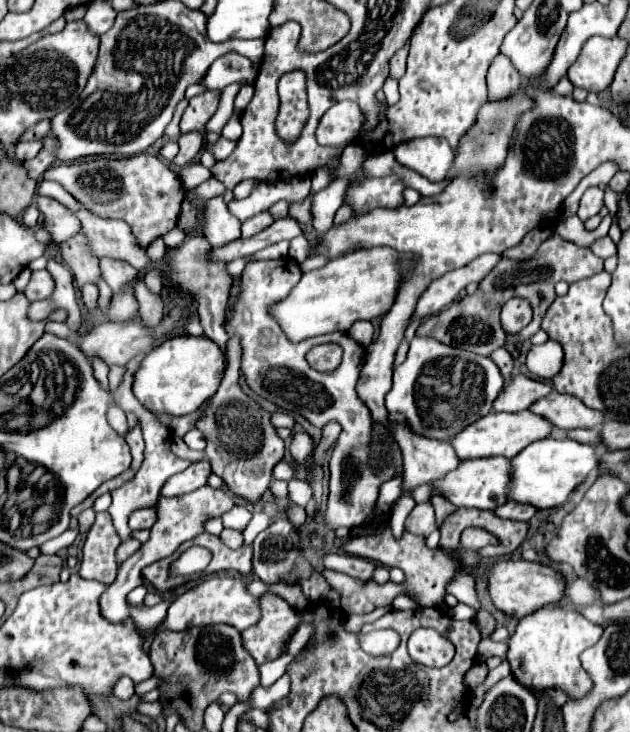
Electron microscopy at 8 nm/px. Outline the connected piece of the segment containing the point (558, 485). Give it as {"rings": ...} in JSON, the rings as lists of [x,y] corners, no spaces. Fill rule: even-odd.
{"rings":[[[544,438],[526,446],[512,462],[512,482],[508,496],[516,502],[528,502],[538,510],[550,510],[568,500],[568,496],[592,474],[598,472],[600,454],[594,446],[570,438]]]}

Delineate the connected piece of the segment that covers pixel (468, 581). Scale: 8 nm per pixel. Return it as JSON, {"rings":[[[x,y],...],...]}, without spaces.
{"rings":[[[466,572],[464,574],[456,574],[456,578],[448,586],[448,594],[456,596],[458,602],[464,602],[470,608],[480,610],[480,600],[478,600],[478,594],[474,590],[474,578],[470,574],[466,574]]]}

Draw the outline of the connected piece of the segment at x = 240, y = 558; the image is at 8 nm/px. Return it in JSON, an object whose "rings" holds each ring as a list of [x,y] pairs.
{"rings":[[[202,532],[188,544],[204,546],[212,552],[212,562],[208,566],[208,574],[222,572],[222,570],[234,570],[242,576],[252,576],[252,544],[242,544],[240,548],[232,550],[218,536],[212,536],[208,532]]]}

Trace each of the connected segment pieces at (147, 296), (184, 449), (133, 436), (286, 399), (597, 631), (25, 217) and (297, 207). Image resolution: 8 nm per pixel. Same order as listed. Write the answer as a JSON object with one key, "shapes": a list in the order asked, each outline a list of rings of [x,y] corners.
{"shapes":[[[[142,278],[134,286],[134,294],[139,304],[139,315],[146,326],[156,326],[163,318],[164,304],[160,297],[150,294],[150,290],[144,286]]],[[[174,438],[174,440],[172,440],[172,452],[174,452],[176,456],[180,456],[180,458],[190,460],[190,462],[204,460],[204,450],[198,450],[198,452],[190,450],[190,448],[184,444],[184,440],[182,440],[182,438]]],[[[136,424],[136,426],[132,428],[132,432],[126,436],[126,442],[128,442],[128,446],[130,446],[132,468],[138,470],[138,468],[140,468],[140,462],[142,462],[144,458],[143,452],[145,448],[140,424]]],[[[289,256],[248,262],[242,274],[240,298],[234,306],[232,318],[228,320],[226,332],[242,338],[242,372],[248,386],[256,394],[282,406],[284,410],[302,414],[310,424],[318,428],[324,428],[328,422],[338,422],[342,426],[330,458],[330,500],[326,508],[326,526],[332,530],[340,526],[354,528],[374,512],[380,484],[394,476],[394,468],[388,468],[386,464],[368,466],[372,420],[370,410],[360,398],[356,398],[354,390],[360,368],[364,364],[364,350],[358,346],[358,362],[352,362],[352,366],[342,366],[346,370],[316,372],[304,358],[306,352],[316,346],[314,338],[306,338],[296,344],[288,342],[278,322],[270,318],[270,306],[284,300],[288,296],[288,290],[292,290],[300,278],[302,270],[298,262]]],[[[560,606],[540,608],[518,622],[516,632],[508,640],[510,650],[506,660],[512,666],[514,678],[522,686],[534,690],[558,688],[564,690],[570,700],[580,700],[584,698],[584,694],[588,694],[588,690],[592,690],[592,678],[582,668],[578,658],[586,648],[594,646],[600,640],[602,632],[604,628],[600,624],[590,622],[574,608],[570,610],[564,610]]],[[[32,202],[32,204],[26,208],[26,210],[22,214],[21,222],[28,228],[33,228],[37,225],[38,217],[40,212],[38,210],[36,202]]],[[[308,196],[304,202],[290,202],[290,216],[300,220],[302,224],[312,224],[312,196]]]]}

